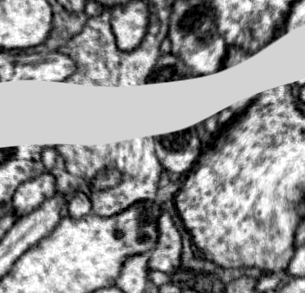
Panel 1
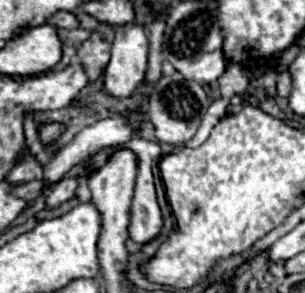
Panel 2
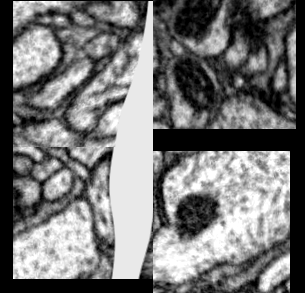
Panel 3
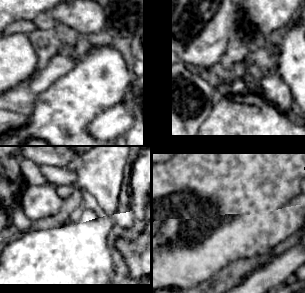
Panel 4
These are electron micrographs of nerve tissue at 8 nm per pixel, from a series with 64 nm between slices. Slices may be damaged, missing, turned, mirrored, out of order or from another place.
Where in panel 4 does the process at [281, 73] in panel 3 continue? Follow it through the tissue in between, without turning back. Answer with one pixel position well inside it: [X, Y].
[276, 91]

